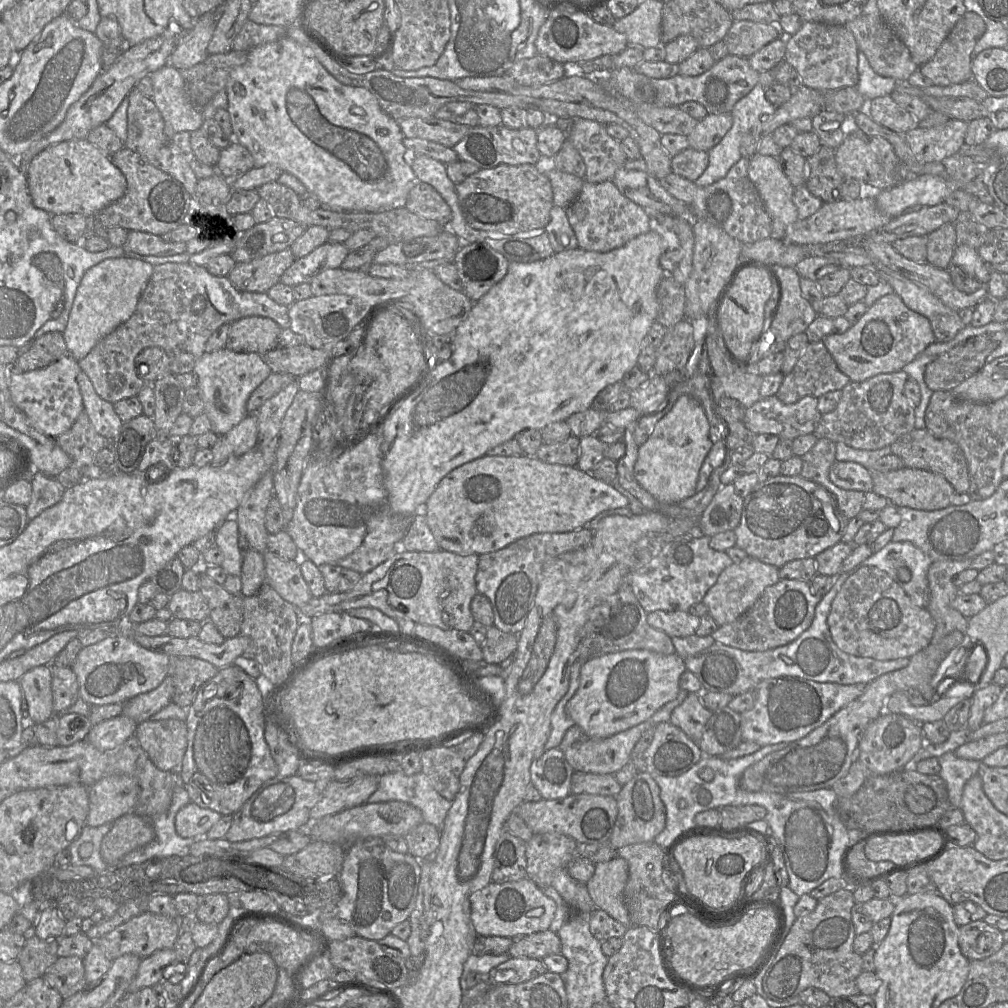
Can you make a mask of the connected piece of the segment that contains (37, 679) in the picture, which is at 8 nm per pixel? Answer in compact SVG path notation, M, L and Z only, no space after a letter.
M51 665L34 667L18 680L26 698L29 716L34 724L44 723L55 715Z

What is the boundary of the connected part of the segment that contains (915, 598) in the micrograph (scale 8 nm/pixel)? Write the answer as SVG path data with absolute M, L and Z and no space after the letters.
M889 542L858 566L875 566L898 582L911 601L926 607L929 600L928 569L933 561L910 542Z

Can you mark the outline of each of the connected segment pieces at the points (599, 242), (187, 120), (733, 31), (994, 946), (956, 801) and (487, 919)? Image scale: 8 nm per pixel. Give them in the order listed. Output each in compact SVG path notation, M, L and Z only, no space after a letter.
M584 180L581 192L566 208L566 213L578 247L587 251L611 251L654 228L651 216L643 207L622 195L612 180L598 183Z
M166 64L150 75L153 101L164 120L164 134L171 139L176 133L199 129L205 118L201 109L189 99L180 71Z
M742 20L733 21L723 41L729 55L749 58L780 36L781 31L775 24Z
M977 920L959 927L958 944L969 961L982 960L1001 949L1003 933L984 920Z
M947 752L938 757L938 762L939 776L946 783L951 806L960 809L964 785L979 774L981 761L959 758L955 752Z
M528 877L505 883L490 882L469 897L471 921L481 936L520 938L550 929L557 909L556 902Z

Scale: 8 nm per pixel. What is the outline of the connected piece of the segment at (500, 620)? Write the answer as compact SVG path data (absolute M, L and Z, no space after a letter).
M589 528L564 533L535 533L495 552L480 554L476 588L492 605L494 626L503 632L518 635L534 603L544 563L563 553L586 547L592 539L593 531Z

